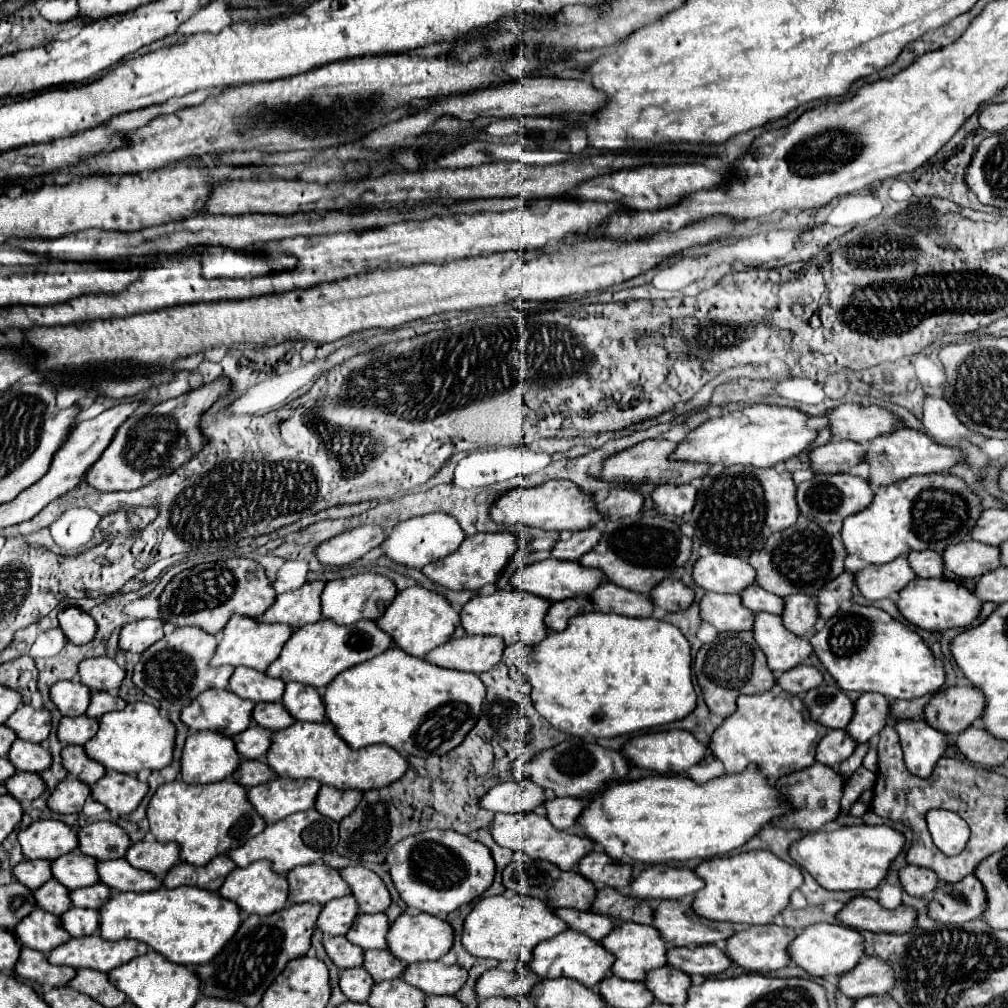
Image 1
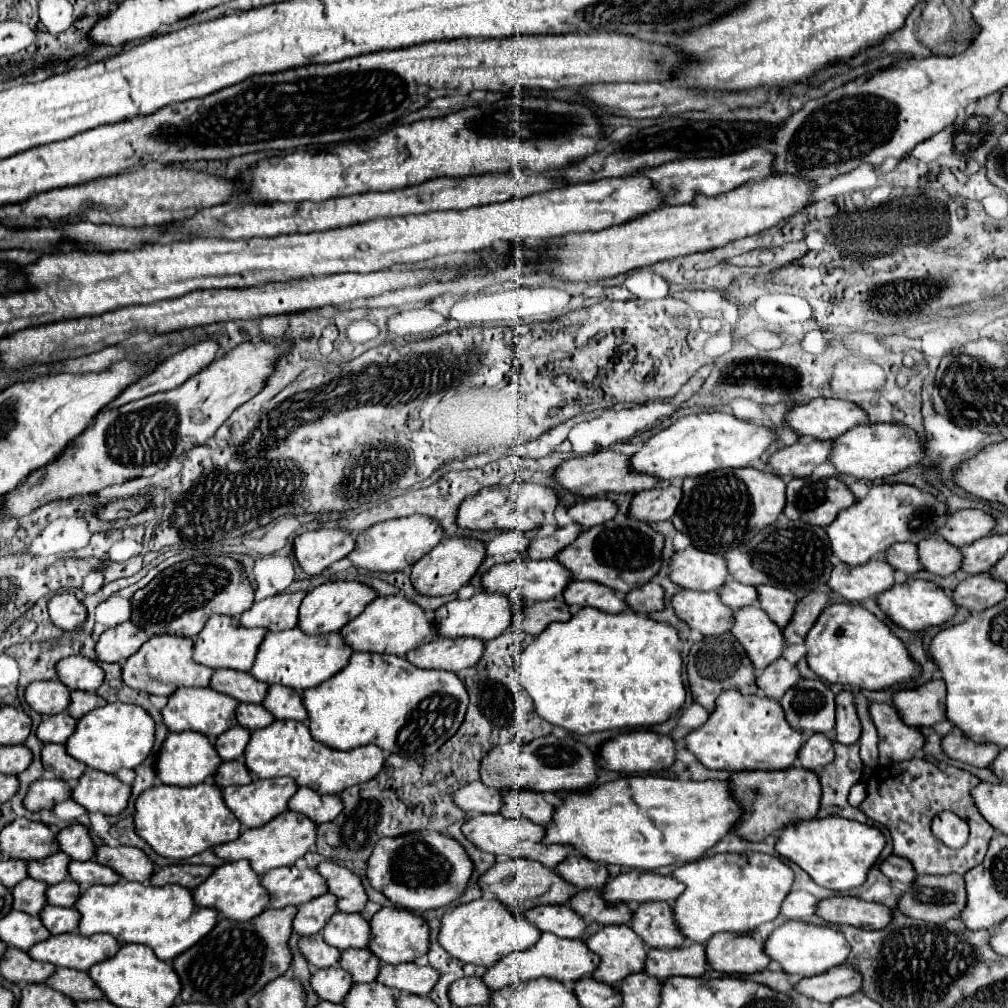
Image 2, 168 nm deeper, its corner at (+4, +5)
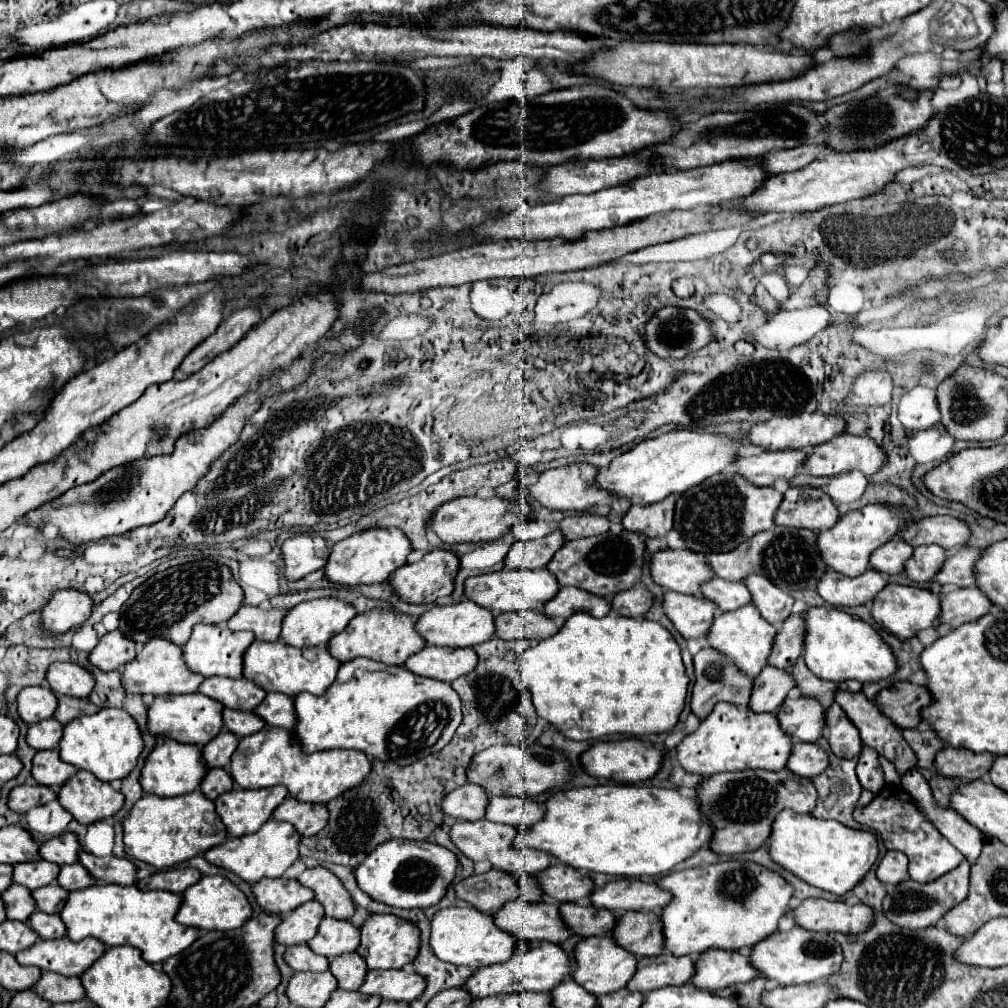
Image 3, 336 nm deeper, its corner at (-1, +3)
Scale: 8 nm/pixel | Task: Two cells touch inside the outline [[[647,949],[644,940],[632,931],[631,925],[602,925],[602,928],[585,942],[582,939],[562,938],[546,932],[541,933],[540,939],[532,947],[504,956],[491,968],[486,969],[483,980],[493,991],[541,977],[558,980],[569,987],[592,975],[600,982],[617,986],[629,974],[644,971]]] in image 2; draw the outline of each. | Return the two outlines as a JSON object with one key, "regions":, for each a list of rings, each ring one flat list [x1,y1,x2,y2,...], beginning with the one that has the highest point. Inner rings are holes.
{"regions":[[[602,925,602,928,585,942,587,948,590,948,592,953,597,954,600,958,596,970,591,974,596,980,600,980,600,982,604,981,605,984,617,986,629,974,644,971,648,948,644,945,644,940,637,936,636,932,632,931,631,925]],[[550,932,541,933,540,939,532,947,504,956,499,962,486,969,484,982,493,991,500,990,514,983,526,982,541,977,549,977,569,987,578,980,591,976,600,962,599,956,587,948,582,939,568,939,552,935]]]}

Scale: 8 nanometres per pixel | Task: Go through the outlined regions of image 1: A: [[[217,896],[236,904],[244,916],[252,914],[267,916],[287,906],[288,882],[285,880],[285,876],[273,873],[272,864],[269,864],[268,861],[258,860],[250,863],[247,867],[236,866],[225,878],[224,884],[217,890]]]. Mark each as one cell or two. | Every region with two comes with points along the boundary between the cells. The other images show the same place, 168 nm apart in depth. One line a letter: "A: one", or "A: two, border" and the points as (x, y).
A: one

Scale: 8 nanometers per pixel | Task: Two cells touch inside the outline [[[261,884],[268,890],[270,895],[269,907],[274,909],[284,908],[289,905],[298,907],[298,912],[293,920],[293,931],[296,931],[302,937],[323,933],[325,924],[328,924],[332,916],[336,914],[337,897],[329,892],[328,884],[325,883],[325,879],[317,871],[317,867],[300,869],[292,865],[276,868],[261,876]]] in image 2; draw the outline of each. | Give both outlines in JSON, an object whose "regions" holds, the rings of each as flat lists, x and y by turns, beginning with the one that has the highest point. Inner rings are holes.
{"regions":[[[280,867,261,876,261,884,270,895,269,907,300,907,329,892,328,884,316,868]],[[330,892,322,894,298,907,293,931,302,937,323,933,325,924,328,924,336,911,337,897]]]}

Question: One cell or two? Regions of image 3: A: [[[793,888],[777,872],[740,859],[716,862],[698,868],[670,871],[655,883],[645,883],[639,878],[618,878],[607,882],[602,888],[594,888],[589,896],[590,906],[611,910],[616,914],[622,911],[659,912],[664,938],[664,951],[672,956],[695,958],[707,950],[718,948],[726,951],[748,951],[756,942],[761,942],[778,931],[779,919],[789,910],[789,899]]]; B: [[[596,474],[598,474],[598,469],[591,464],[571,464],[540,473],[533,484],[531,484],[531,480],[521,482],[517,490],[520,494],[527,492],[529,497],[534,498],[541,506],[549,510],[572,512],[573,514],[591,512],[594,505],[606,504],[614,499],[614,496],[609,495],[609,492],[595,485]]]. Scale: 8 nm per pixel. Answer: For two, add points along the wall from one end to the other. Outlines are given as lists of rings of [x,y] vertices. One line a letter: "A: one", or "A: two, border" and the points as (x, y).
A: two, border (655, 882), (657, 886), (666, 890), (671, 896), (658, 911)
B: one

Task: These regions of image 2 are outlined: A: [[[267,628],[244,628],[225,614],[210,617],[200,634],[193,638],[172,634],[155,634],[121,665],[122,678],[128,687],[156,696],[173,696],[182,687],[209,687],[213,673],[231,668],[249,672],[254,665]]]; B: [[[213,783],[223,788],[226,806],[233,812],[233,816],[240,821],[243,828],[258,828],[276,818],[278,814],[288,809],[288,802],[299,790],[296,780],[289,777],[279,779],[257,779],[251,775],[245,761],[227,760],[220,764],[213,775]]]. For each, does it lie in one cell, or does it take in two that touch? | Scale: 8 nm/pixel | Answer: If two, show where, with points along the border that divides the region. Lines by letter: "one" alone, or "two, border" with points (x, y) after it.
A: two, border (195, 639), (192, 645), (192, 658), (197, 663), (212, 667), (215, 670)
B: two, border (254, 777), (248, 783), (232, 784), (223, 788)

